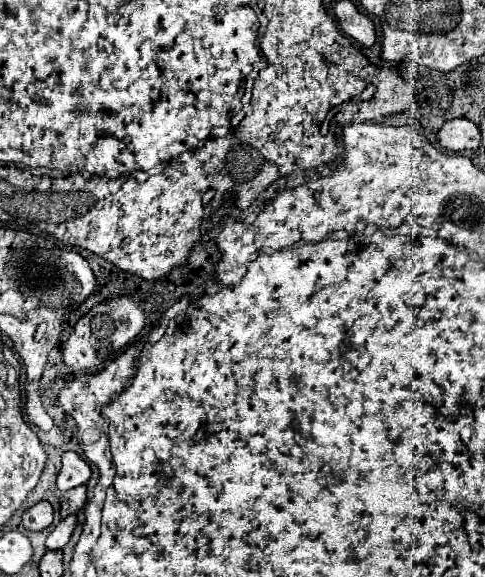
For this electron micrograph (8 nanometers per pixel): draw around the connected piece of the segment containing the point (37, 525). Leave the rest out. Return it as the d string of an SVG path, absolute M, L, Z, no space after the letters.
M39 501L23 511L23 527L29 531L41 531L53 521L53 507L47 501Z

